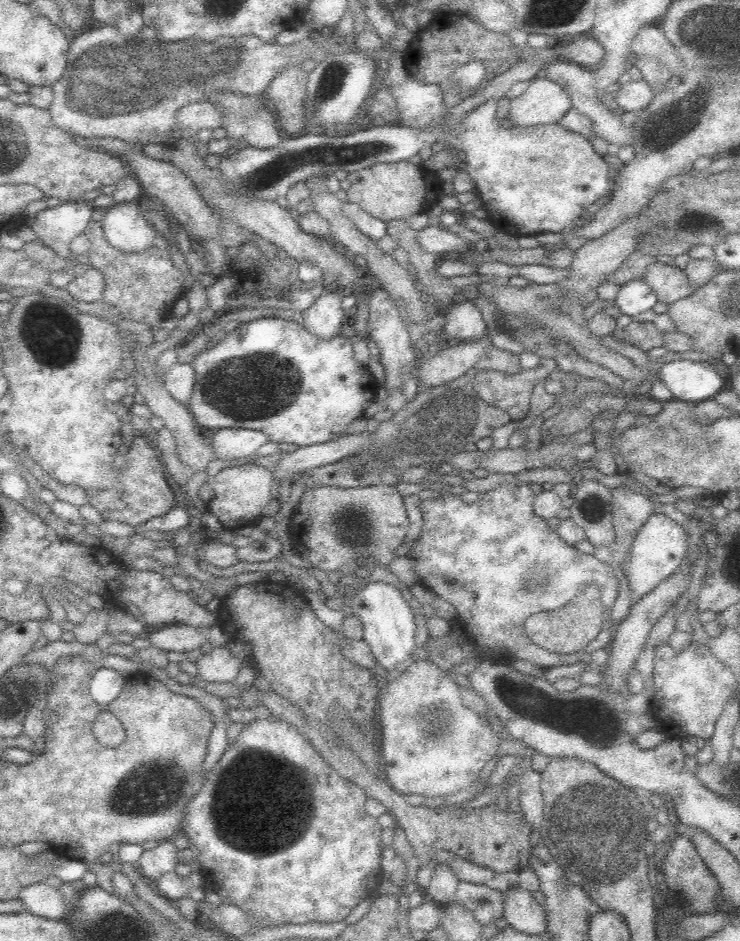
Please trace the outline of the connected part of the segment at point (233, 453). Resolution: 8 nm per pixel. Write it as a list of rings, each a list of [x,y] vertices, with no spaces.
[[[222,428],[216,434],[208,434],[208,437],[214,449],[214,458],[229,464],[235,463],[236,458],[247,460],[268,442],[266,433],[247,428]]]

